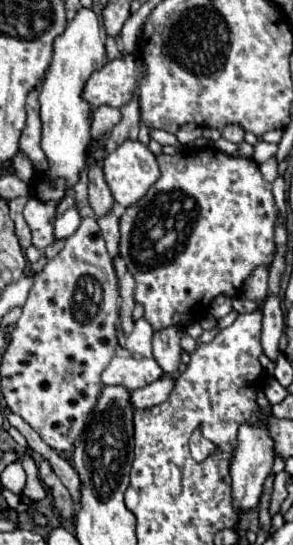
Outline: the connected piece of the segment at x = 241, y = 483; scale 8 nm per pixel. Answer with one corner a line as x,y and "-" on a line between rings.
241,425
239,427
239,445
235,449
235,457
231,461
231,477
233,477
233,503
237,509
247,511
257,507
259,497
263,493
263,481
267,479
273,465
273,443
263,427
257,425

